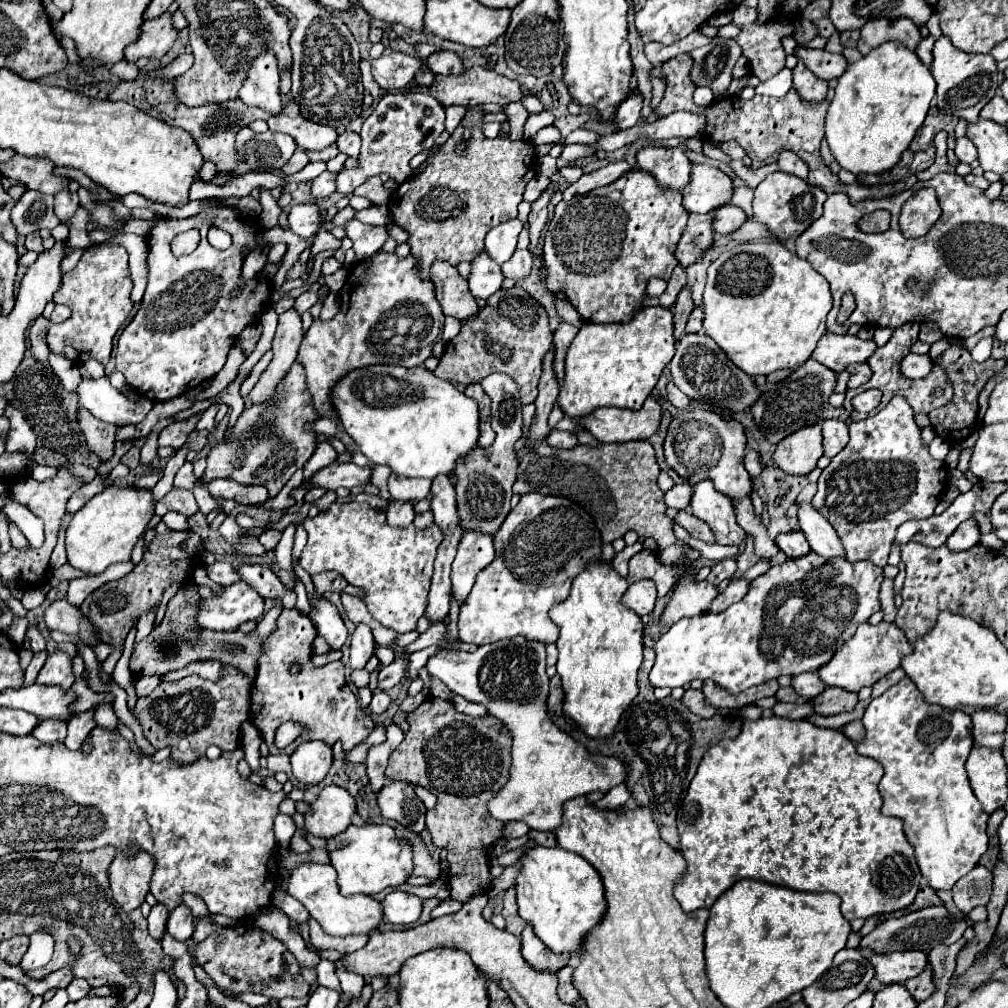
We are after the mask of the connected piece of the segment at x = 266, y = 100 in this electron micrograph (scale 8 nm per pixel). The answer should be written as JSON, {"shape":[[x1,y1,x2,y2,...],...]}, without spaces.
{"shape":[[267,51,253,59,253,67,239,91,239,99,271,115,283,113,281,95,279,95,279,71,273,53]]}

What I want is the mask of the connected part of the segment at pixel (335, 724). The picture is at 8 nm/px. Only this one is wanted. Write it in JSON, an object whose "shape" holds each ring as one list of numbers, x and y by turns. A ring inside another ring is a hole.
{"shape":[[283,609,277,619,277,631,263,645,257,679,251,689,251,721,261,731,265,743,269,745,269,753,273,755,283,753,283,749,275,747,275,731,286,721,297,721,307,727,307,731,285,749,289,755,297,749,297,745,311,740,322,740,331,746,341,741,344,751,349,752,357,743,365,741,375,727,371,717,365,715,363,709,359,711,357,699,347,685,341,661,333,661,323,667,313,667,309,663,315,635,315,625,307,615,297,609],[293,665,299,665,299,673,289,671],[329,699,333,699,333,705]]}

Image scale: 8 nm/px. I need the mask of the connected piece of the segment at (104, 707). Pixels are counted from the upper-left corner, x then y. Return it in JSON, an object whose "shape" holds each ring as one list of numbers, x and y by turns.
{"shape":[[107,701,97,703,97,705,93,707,93,715,95,715,95,723,97,723,97,727,103,727,103,729,107,729,107,731,115,731,115,733,119,733,119,729,117,729,119,719,117,719,117,715,115,715,113,703,107,703]]}

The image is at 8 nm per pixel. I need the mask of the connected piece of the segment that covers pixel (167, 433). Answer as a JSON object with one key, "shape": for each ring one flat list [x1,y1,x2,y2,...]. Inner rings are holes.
{"shape":[[195,413,195,415,187,417,187,419,183,419,183,421,175,421,175,423,167,425,167,427,159,433,159,447,179,449,179,447,187,441,189,433,193,431,193,427,195,427,197,421,201,419,201,415,203,415,203,413]]}

